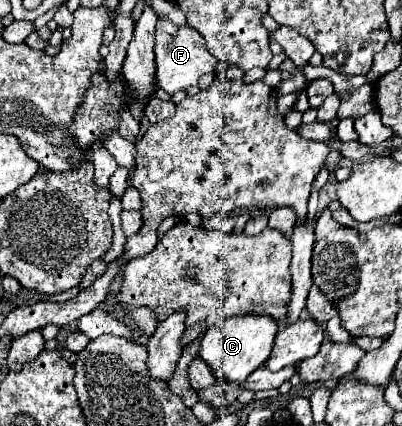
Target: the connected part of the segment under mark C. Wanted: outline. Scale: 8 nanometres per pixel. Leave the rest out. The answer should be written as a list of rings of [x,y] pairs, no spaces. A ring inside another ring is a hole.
[[[251,313],[251,315],[225,319],[205,331],[199,357],[205,359],[205,363],[209,363],[209,367],[217,375],[217,379],[225,379],[231,383],[243,383],[247,379],[247,375],[251,375],[271,355],[271,347],[273,347],[277,329],[279,329],[279,325],[267,315]]]

